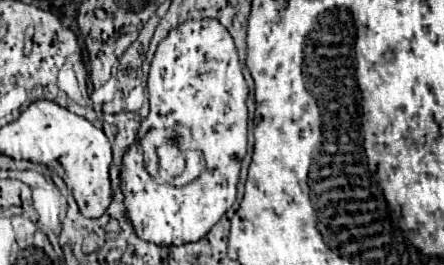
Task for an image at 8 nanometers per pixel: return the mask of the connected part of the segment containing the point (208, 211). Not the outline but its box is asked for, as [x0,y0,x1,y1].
[119,19,249,247]

